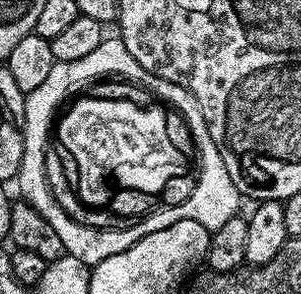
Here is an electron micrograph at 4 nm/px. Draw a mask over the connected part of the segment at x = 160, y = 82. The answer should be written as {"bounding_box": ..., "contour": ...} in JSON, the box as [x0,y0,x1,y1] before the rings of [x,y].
{"bounding_box":[17,36,241,267],"contour":[[[108,36],[90,55],[85,55],[85,59],[73,59],[73,63],[56,61],[53,71],[37,87],[37,91],[26,94],[25,119],[23,120],[23,138],[25,139],[25,151],[21,155],[21,167],[17,178],[19,185],[18,196],[45,218],[49,227],[57,231],[57,236],[61,238],[66,256],[81,259],[81,263],[94,267],[109,255],[118,255],[121,251],[129,251],[133,243],[145,239],[145,235],[153,235],[153,231],[161,231],[181,219],[193,219],[201,223],[205,228],[212,231],[225,227],[229,219],[233,219],[240,212],[239,201],[241,195],[237,187],[233,187],[233,179],[229,179],[229,171],[225,171],[225,163],[221,163],[221,155],[213,143],[213,138],[209,135],[209,127],[205,124],[205,115],[201,115],[201,107],[197,99],[185,87],[177,83],[169,83],[169,79],[151,77],[149,89],[158,100],[164,105],[176,109],[183,116],[184,126],[194,144],[197,154],[197,180],[193,191],[181,203],[160,208],[152,211],[136,220],[134,223],[127,223],[124,229],[107,229],[108,227],[96,227],[93,225],[82,225],[75,220],[66,209],[62,209],[57,203],[57,199],[51,194],[51,188],[47,185],[47,172],[45,171],[45,155],[47,154],[47,142],[53,133],[53,122],[60,112],[61,106],[68,100],[67,93],[78,94],[86,81],[91,81],[94,77],[124,77],[131,83],[143,83],[148,80],[149,74],[133,55],[125,47],[125,43],[118,36]]]}

